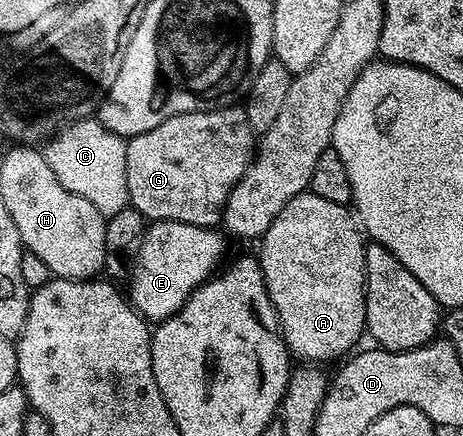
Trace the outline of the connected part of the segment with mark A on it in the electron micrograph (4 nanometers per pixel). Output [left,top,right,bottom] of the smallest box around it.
[258,192,366,364]

